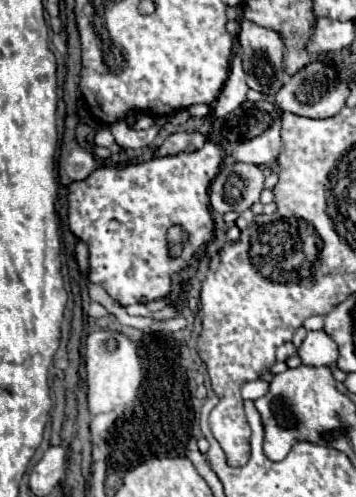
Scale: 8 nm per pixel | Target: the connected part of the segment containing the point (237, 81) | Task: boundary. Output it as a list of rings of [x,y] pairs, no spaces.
[[[235,55],[233,61],[231,61],[229,79],[225,81],[221,93],[219,93],[217,101],[215,101],[213,115],[215,117],[229,115],[233,109],[237,109],[245,101],[247,91],[249,91],[249,87],[245,83],[245,71],[243,71],[243,65],[241,65],[241,55]]]

